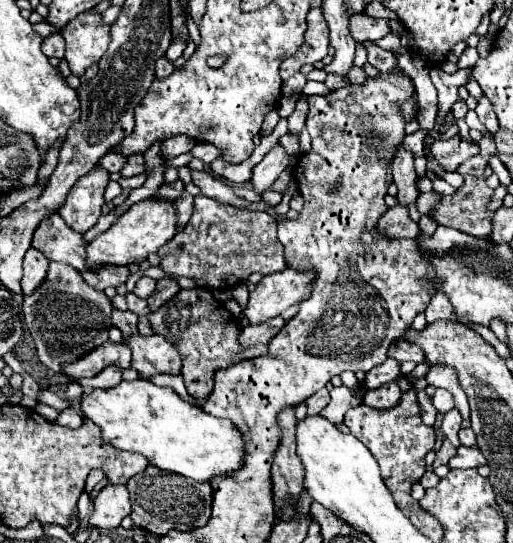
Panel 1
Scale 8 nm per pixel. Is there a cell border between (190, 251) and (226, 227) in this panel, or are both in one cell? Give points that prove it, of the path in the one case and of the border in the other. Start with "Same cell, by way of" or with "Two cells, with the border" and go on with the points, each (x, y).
Same cell, by way of (214, 245)

